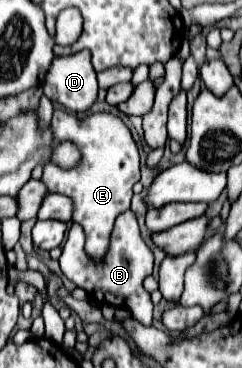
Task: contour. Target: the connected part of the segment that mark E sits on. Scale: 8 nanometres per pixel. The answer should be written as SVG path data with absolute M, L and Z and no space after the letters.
M55 110L51 128L57 142L63 142L63 140L75 142L83 158L81 158L81 164L71 170L63 170L55 164L47 164L43 168L41 182L47 186L47 190L59 192L73 200L71 222L77 222L83 226L87 236L87 244L85 244L87 254L91 258L101 260L109 248L113 222L121 212L129 208L131 196L133 196L131 188L135 182L139 182L137 144L129 128L123 124L123 120L107 112L91 114L91 116L75 116L65 110Z

